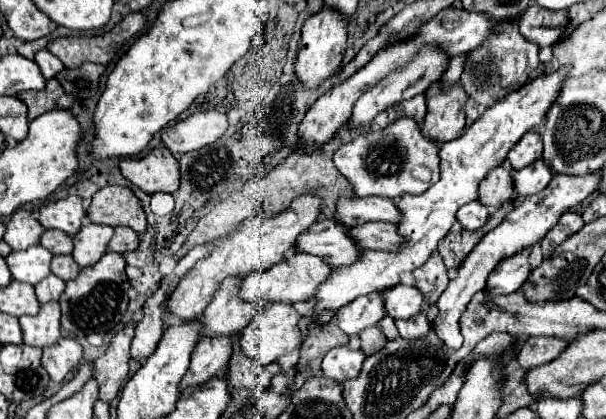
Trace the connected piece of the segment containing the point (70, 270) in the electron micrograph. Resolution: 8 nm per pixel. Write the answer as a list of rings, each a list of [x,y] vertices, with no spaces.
[[[55,255],[51,261],[51,273],[63,281],[69,281],[71,277],[79,275],[79,265],[73,261],[71,255]]]

